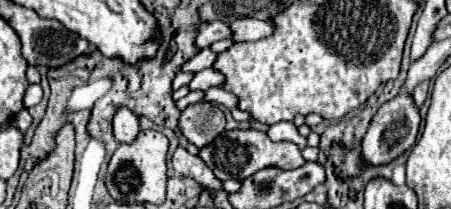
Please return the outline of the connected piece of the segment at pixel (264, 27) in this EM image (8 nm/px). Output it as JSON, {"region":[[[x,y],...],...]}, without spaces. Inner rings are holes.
{"region":[[[236,19],[234,23],[230,23],[232,27],[232,39],[234,41],[258,41],[264,37],[270,37],[276,29],[276,25],[272,21],[260,21],[260,19]]]}

